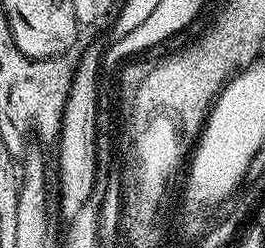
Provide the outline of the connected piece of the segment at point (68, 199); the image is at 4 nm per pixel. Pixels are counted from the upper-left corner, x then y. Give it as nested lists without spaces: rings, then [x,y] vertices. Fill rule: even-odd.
[[[88,43],[82,49],[82,56],[74,65],[71,90],[65,103],[64,117],[61,119],[61,135],[57,139],[59,146],[59,208],[64,221],[75,217],[85,203],[96,174],[96,110],[97,93],[94,89],[93,66],[99,60],[99,52]]]

